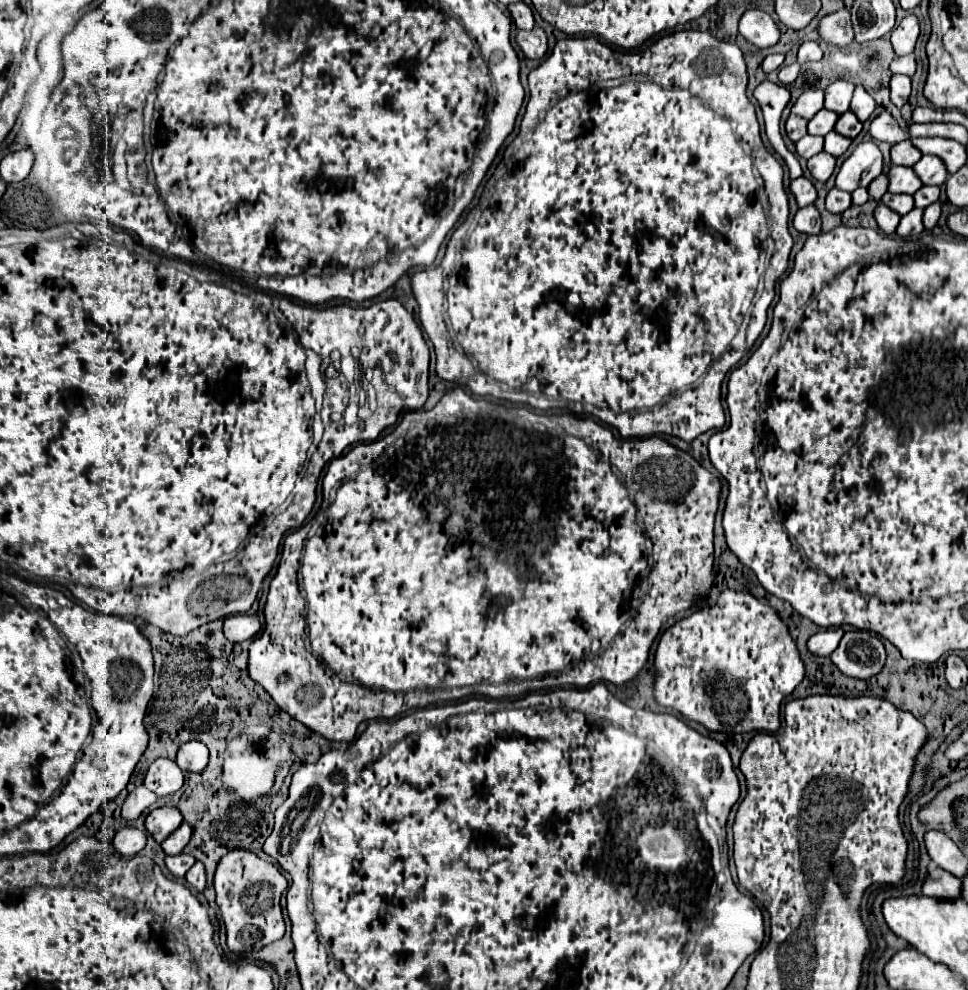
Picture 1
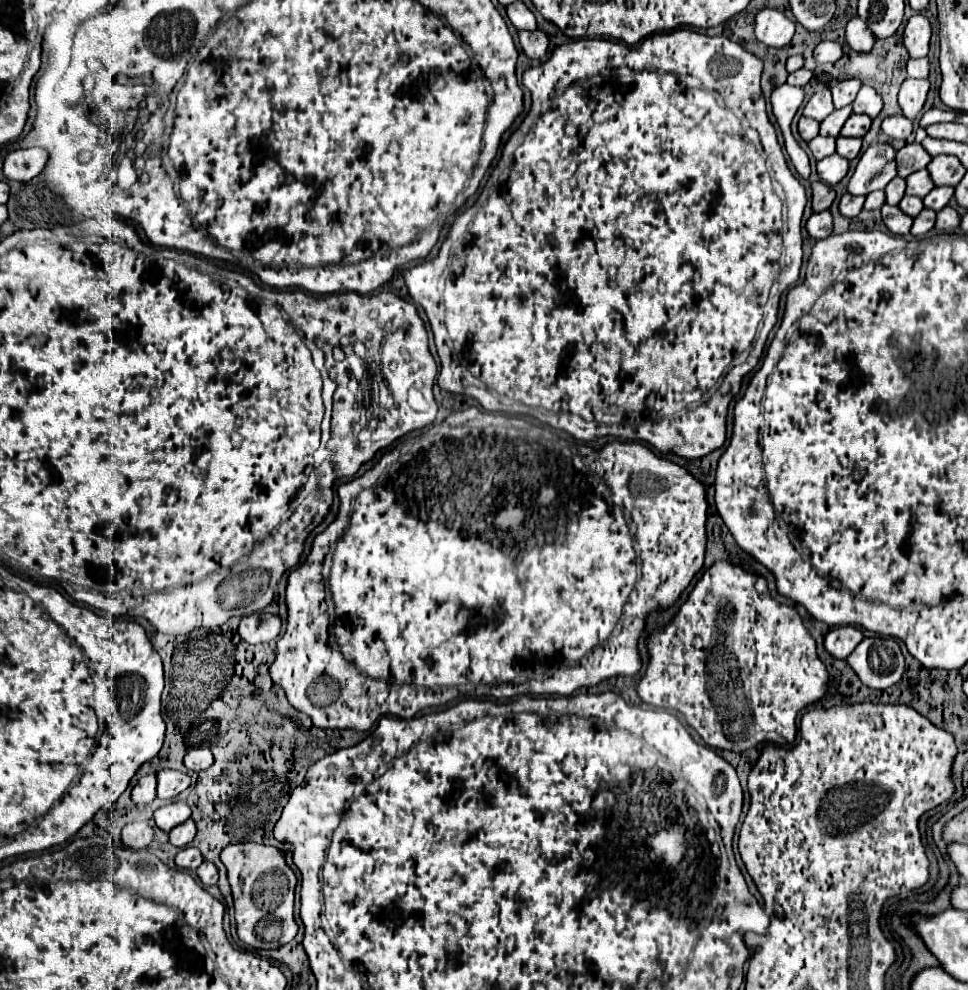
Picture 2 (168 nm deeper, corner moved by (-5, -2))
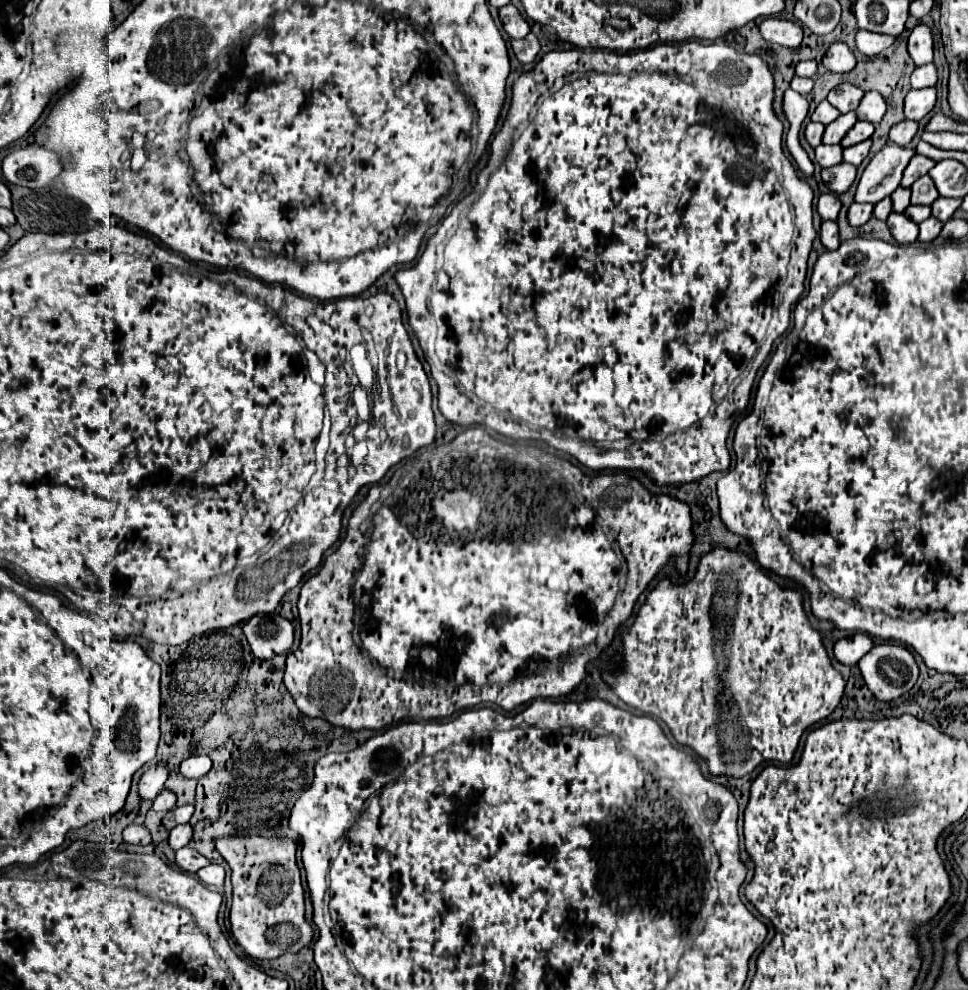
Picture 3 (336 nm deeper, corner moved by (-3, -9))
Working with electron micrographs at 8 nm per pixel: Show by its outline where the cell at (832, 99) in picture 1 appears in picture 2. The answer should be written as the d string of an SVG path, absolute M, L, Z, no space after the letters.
M847 79L847 81L839 81L831 93L833 93L833 103L835 109L841 109L845 105L851 105L857 97L857 91L861 89L861 81L859 79Z

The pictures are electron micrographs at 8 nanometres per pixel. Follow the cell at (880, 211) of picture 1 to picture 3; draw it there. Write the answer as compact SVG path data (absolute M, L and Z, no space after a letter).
M891 212L887 218L887 226L889 226L893 238L901 244L913 244L917 240L919 226L913 220L909 220L905 214Z

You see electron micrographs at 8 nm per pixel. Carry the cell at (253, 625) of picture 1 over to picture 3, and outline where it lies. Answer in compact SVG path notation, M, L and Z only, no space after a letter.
M257 614L243 626L251 652L257 658L273 658L275 654L289 652L293 644L293 624L281 616Z

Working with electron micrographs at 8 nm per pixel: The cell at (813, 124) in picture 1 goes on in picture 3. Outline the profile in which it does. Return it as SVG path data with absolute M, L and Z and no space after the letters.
M847 112L841 114L837 120L833 120L829 126L825 126L825 134L823 134L823 142L825 144L839 144L841 138L853 128L853 124L857 122L855 112Z

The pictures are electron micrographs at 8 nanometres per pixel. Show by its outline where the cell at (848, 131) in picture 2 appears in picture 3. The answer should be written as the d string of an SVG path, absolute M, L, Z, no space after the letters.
M857 122L857 124L845 134L845 138L841 140L841 146L847 148L847 146L853 146L853 144L859 144L859 142L871 138L873 130L875 130L873 124L869 124L869 122Z

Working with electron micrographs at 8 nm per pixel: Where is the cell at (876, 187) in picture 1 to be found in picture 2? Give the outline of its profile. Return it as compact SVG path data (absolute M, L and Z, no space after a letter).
M895 177L887 187L885 187L885 195L887 195L887 205L899 205L899 201L905 195L905 179Z

